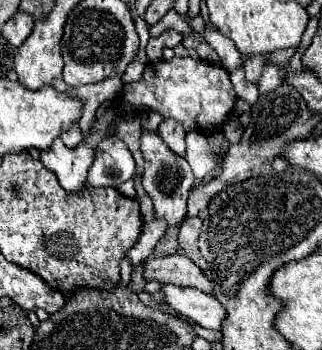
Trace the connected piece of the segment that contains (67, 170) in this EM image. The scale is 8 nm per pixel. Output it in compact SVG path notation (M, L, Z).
M98 136L86 138L76 148L66 148L60 138L40 154L42 164L52 170L60 182L60 186L70 194L80 194L86 188L86 178L90 164L94 162L94 148L100 140Z

